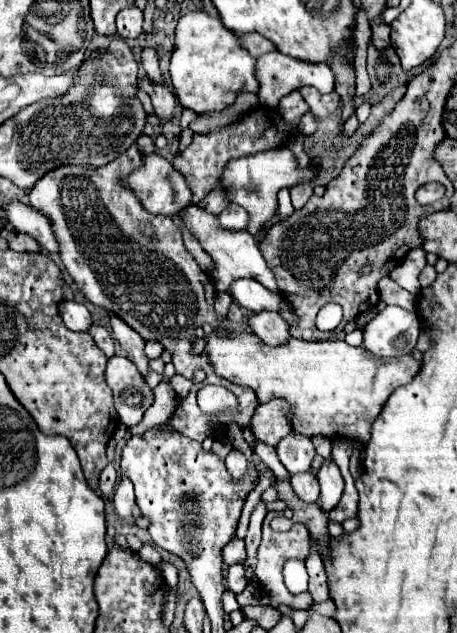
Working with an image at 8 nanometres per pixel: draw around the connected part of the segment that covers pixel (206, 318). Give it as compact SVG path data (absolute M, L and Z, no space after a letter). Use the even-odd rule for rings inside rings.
M133 144L127 152L123 152L113 162L93 168L93 166L59 166L49 170L45 176L35 182L29 190L29 204L39 212L45 212L49 220L53 220L53 232L57 232L57 240L61 240L61 260L75 280L77 288L85 294L85 298L115 316L127 322L143 340L155 340L165 350L171 352L177 374L187 380L193 378L195 368L203 368L207 372L205 382L193 384L185 398L179 398L171 418L165 428L179 432L193 440L213 438L219 428L215 424L237 424L245 428L257 408L257 396L251 388L233 384L227 378L215 374L213 364L209 362L209 354L193 354L193 342L197 338L197 328L205 324L213 326L213 332L219 336L231 334L229 320L221 318L215 312L215 286L207 272L203 272L195 258L183 246L183 238L179 228L173 224L169 216L145 212L143 204L135 196L135 192L125 184L127 176L143 164L143 154L137 144ZM133 220L151 220L153 228L157 228L157 236L161 240L145 240L139 236L137 228L133 228ZM203 384L221 384L229 388L239 400L239 412L207 416L199 410L195 396Z

